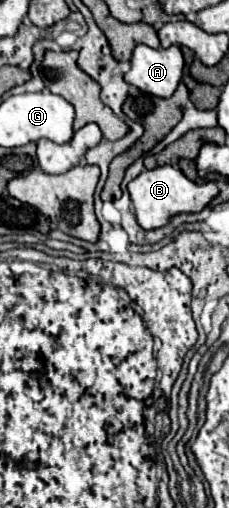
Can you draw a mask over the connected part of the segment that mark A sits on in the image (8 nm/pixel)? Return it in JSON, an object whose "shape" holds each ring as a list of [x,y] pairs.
{"shape":[[[140,44],[134,48],[130,70],[124,74],[124,80],[146,94],[170,98],[180,84],[182,70],[184,58],[178,46],[154,50]]]}

